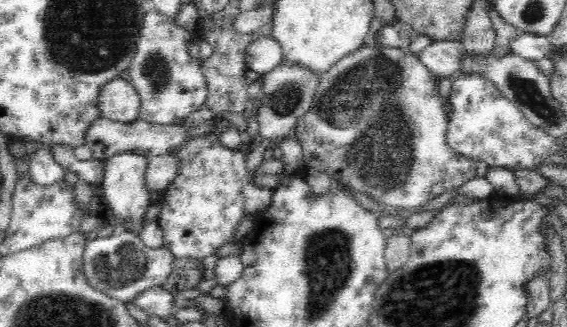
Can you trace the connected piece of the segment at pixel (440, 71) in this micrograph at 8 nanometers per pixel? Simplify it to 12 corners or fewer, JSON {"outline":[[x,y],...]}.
{"outline":[[435,40],[416,56],[436,78],[451,80],[466,57],[456,40]]}

